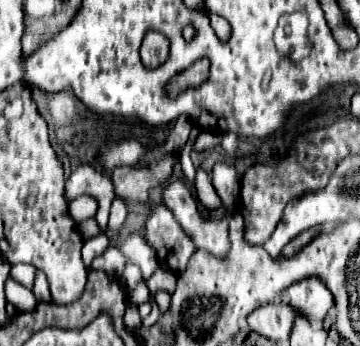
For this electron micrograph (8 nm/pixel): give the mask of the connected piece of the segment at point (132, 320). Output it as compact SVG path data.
M132 304L127 306L124 322L126 322L126 328L128 328L128 330L138 330L138 328L142 326L142 318L140 318L137 306Z

